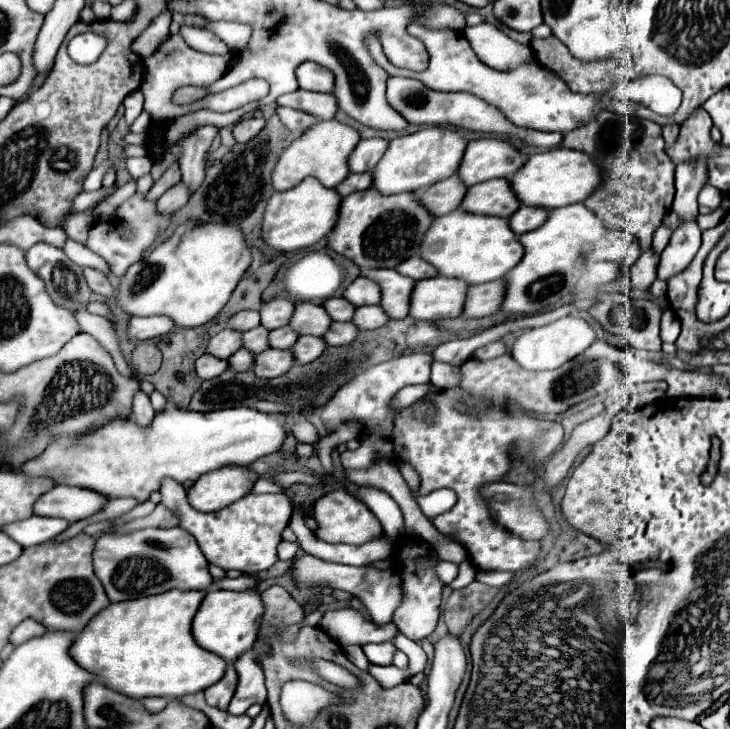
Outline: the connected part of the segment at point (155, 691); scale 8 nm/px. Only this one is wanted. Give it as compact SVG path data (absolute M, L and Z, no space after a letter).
M162 592L160 596L146 596L140 600L126 600L124 604L110 604L76 636L70 656L88 672L96 674L102 684L116 692L142 700L146 696L180 698L206 690L216 684L226 670L226 660L200 648L192 636L192 618L198 612L206 592Z

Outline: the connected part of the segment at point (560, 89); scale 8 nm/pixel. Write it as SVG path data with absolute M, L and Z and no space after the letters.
M412 20L406 26L406 32L410 36L418 38L426 46L426 50L430 54L430 66L426 72L410 72L410 70L394 68L388 62L388 58L384 56L380 40L376 36L372 36L368 40L368 50L370 50L372 58L376 60L376 64L380 64L390 76L416 78L416 80L424 82L428 88L440 90L440 92L470 92L470 94L482 98L484 102L492 104L500 112L504 112L504 116L520 128L532 128L532 130L540 130L540 132L570 132L572 128L586 124L594 116L596 110L602 110L600 100L596 100L596 96L584 96L584 94L570 92L568 86L564 84L564 80L560 80L556 74L548 72L548 68L544 68L536 62L524 64L524 66L518 66L518 68L506 70L506 72L492 70L490 66L480 62L478 56L470 50L462 30L456 32L452 28L426 28L420 20Z

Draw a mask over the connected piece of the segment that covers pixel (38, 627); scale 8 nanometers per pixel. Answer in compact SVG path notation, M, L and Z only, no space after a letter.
M24 620L24 622L20 622L20 624L14 628L14 632L10 634L10 642L12 642L14 646L18 646L18 644L30 640L30 638L42 636L44 632L46 632L46 628L44 628L42 624L38 624L36 620Z

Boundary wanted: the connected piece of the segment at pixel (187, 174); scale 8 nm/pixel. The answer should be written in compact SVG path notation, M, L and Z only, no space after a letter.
M204 126L180 142L182 158L178 160L178 164L182 170L182 182L188 186L190 194L194 194L204 180L206 152L210 150L216 134L218 134L216 126Z

